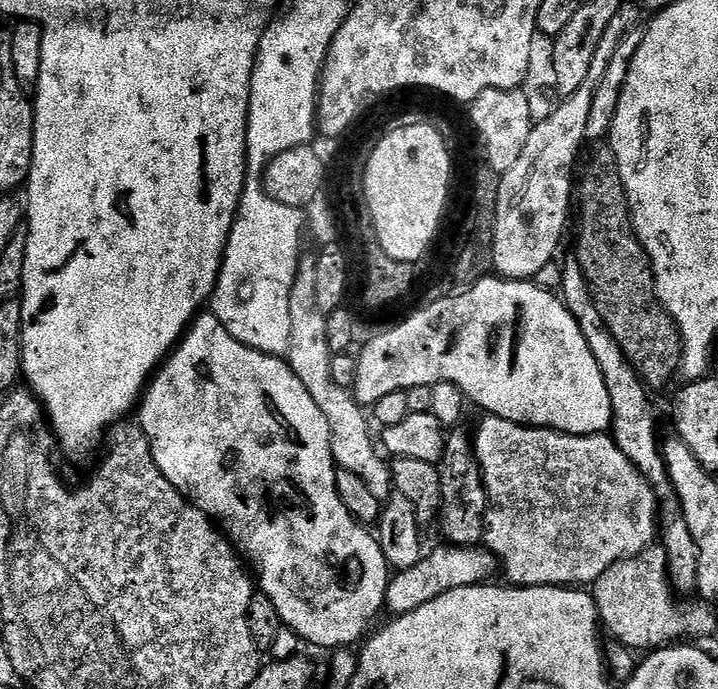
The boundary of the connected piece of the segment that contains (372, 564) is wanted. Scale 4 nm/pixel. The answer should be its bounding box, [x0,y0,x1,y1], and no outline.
[138,314,390,650]

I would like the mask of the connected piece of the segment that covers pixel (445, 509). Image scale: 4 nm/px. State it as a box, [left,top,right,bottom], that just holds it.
[438,430,489,546]

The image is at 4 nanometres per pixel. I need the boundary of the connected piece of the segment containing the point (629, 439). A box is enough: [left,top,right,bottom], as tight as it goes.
[560,258,665,478]

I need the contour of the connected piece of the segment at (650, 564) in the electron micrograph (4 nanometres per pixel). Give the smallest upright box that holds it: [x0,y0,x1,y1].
[594,542,688,650]

